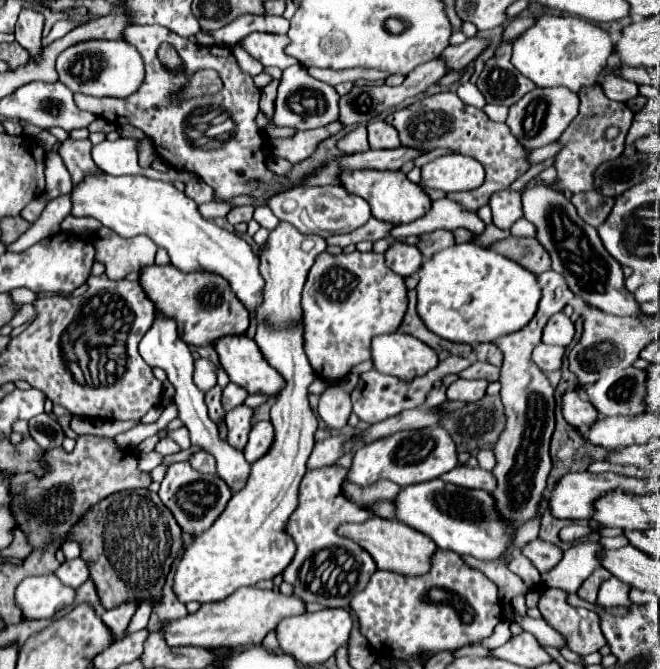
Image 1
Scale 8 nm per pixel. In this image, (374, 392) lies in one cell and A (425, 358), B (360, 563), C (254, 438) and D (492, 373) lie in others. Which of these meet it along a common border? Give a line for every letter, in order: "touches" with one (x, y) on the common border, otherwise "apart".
A: touches (405, 379)
B: apart
C: apart
D: touches (466, 367)

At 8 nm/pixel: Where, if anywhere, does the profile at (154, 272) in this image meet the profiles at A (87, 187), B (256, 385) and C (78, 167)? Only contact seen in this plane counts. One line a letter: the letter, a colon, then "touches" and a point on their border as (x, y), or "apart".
A: touches (220, 278)
B: touches (228, 336)
C: apart

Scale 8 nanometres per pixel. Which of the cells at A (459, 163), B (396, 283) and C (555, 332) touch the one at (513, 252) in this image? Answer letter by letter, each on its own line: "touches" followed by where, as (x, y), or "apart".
A: apart
B: apart
C: apart

